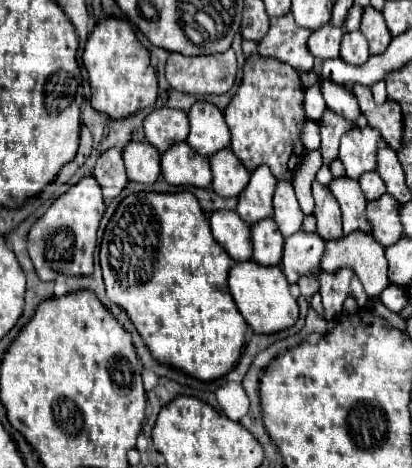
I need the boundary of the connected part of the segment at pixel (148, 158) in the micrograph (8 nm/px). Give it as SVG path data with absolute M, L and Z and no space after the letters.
M132 141L122 151L130 181L152 185L160 175L160 153L146 141Z

